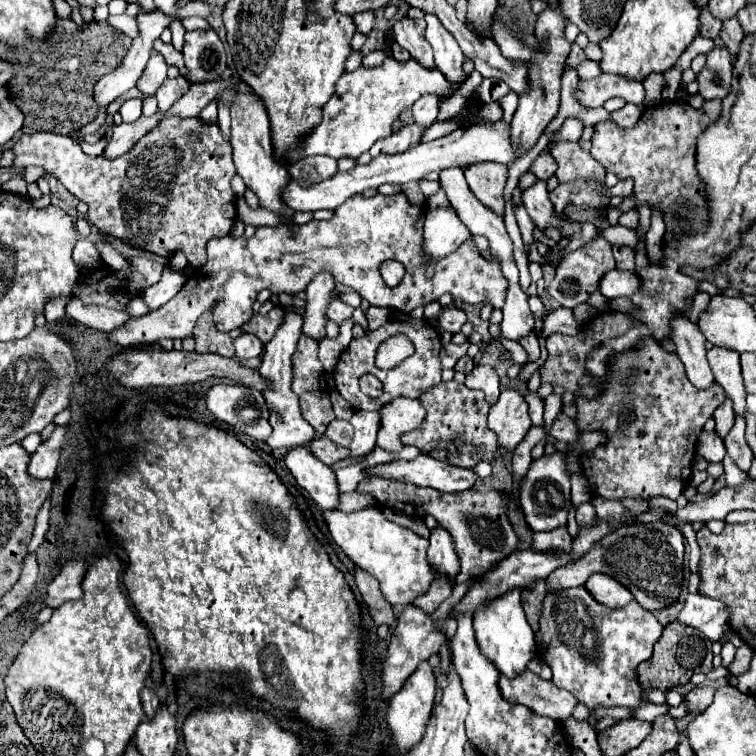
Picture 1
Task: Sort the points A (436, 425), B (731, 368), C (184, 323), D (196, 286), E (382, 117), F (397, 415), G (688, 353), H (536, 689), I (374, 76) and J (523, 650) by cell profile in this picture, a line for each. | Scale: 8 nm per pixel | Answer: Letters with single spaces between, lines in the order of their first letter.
A
B
C D
E I
F
G
H
J

